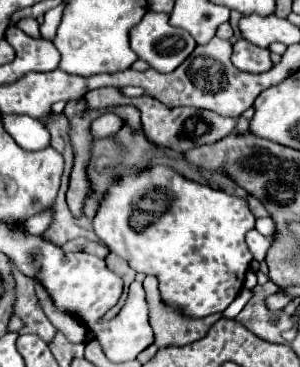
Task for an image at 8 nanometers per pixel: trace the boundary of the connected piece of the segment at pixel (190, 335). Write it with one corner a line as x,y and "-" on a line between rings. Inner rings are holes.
147,275
143,281
143,287
147,291
147,303
149,303
149,321
155,331
155,345
157,347
169,347
169,345
189,345
209,331
209,327
221,319
221,315
209,315
205,319
185,319
177,307
165,307
157,277

